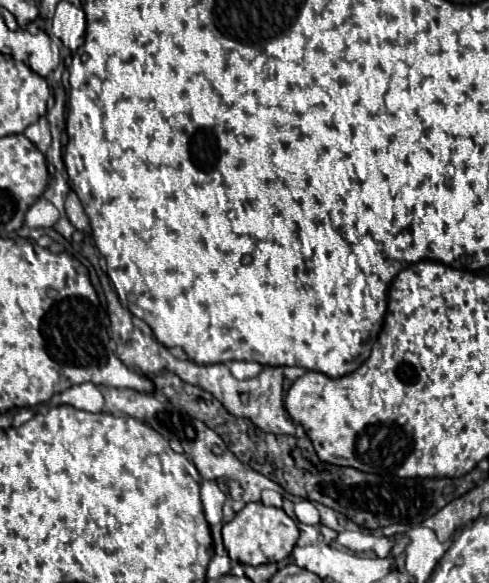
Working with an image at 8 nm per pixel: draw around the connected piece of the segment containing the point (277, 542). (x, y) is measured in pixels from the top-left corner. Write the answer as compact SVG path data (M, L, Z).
M246 503L232 521L224 523L222 527L224 547L232 561L244 565L264 565L264 563L278 563L290 555L292 547L299 538L296 523L278 507L266 507L264 503Z

